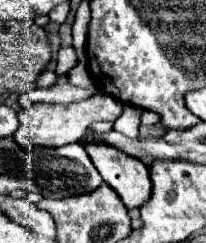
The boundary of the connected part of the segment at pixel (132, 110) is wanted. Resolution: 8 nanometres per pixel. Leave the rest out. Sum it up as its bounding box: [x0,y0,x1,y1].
[113,104,141,138]

